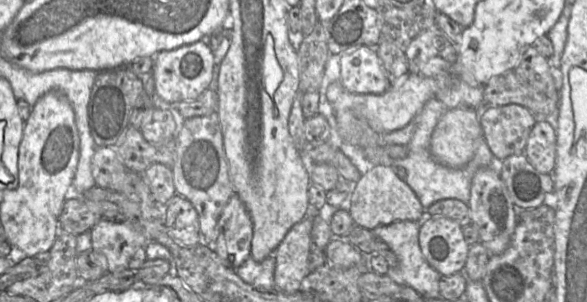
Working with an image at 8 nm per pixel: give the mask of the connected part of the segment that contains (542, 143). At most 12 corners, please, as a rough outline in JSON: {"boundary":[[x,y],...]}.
{"boundary":[[534,125],[524,151],[540,173],[556,166],[556,131]]}

